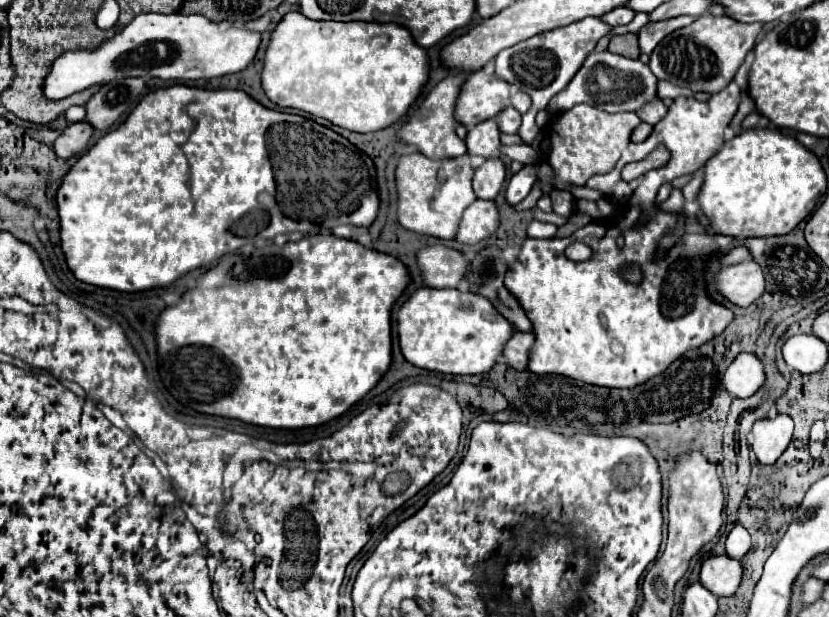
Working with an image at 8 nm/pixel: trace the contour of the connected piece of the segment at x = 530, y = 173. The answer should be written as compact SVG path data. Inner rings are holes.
M525 166L523 170L519 170L519 172L511 178L511 182L509 182L509 186L507 186L507 192L505 192L507 204L509 204L509 206L519 204L519 202L529 194L531 186L535 184L535 180L537 180L537 174L535 174L535 168L533 168L533 166Z

